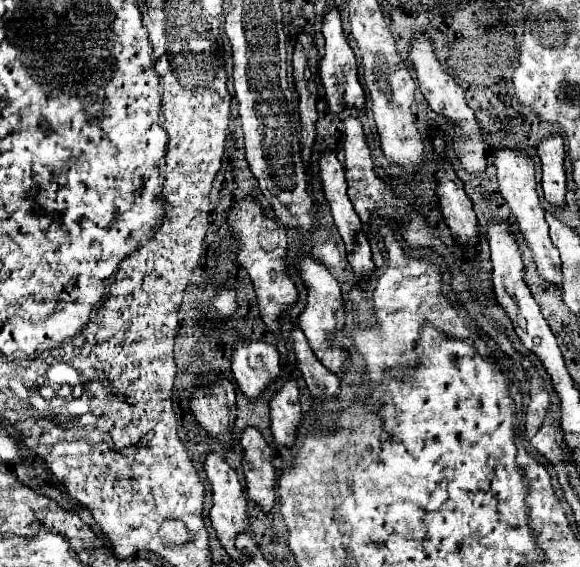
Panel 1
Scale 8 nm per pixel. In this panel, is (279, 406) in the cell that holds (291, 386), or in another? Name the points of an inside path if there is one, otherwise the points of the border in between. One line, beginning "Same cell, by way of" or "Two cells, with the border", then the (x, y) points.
Same cell, by way of (284, 396)

